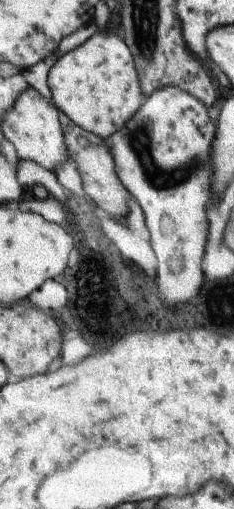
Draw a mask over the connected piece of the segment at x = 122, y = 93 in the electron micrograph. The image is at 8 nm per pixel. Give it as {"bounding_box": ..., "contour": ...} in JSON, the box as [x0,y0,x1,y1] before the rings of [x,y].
{"bounding_box":[49,29,145,141],"contour":[[[99,29],[82,45],[63,55],[49,74],[53,103],[82,129],[106,141],[130,121],[145,101],[141,75],[125,39]]]}

